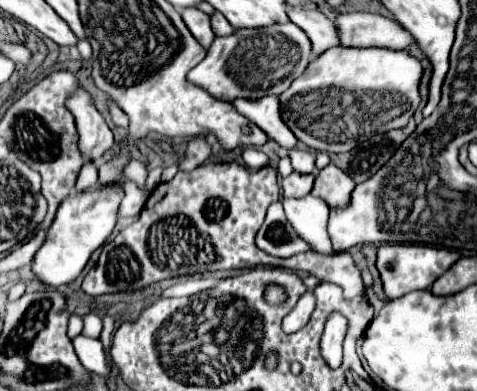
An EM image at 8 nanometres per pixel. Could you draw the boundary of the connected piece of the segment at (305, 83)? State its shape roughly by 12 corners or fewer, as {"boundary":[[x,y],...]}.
{"boundary":[[335,46],[279,94],[309,148],[347,152],[421,102],[407,50]]}

